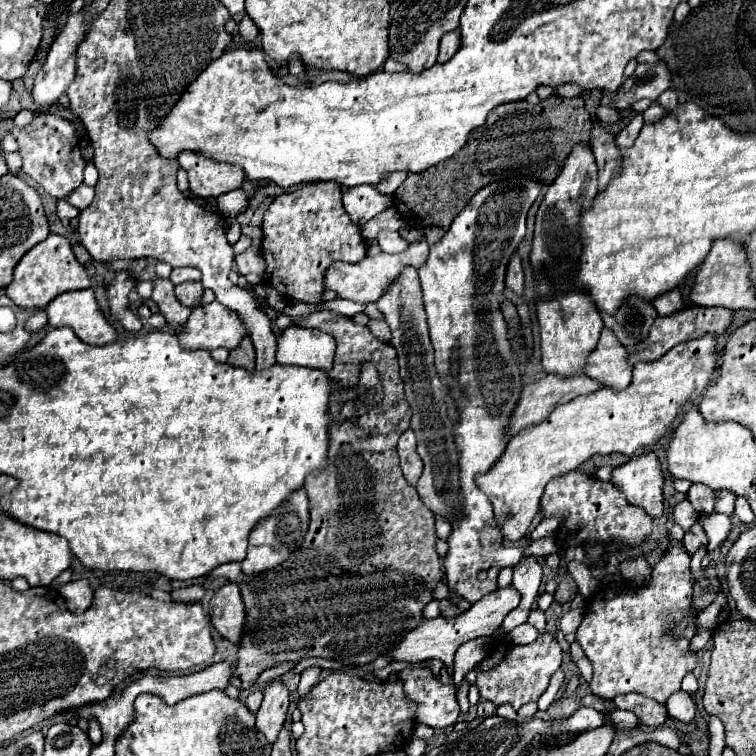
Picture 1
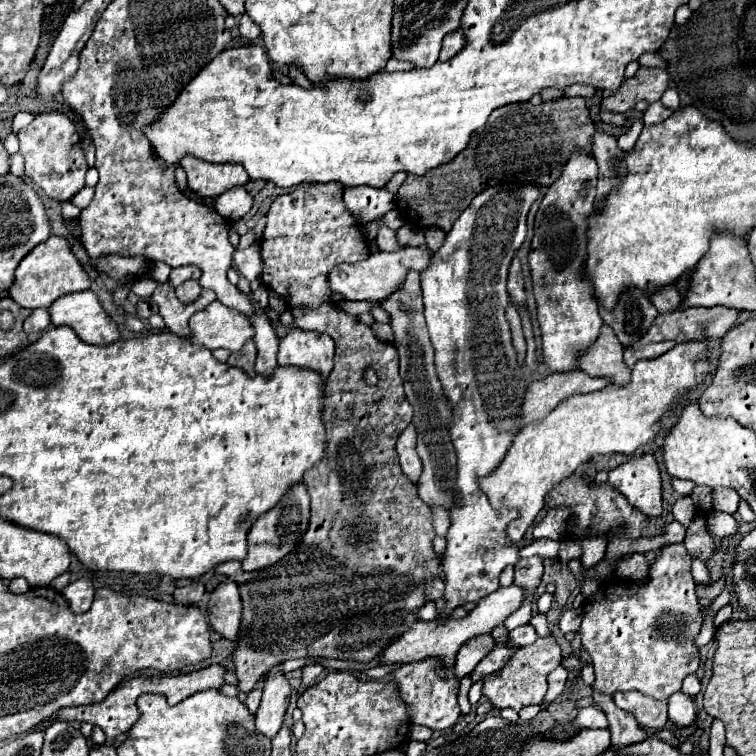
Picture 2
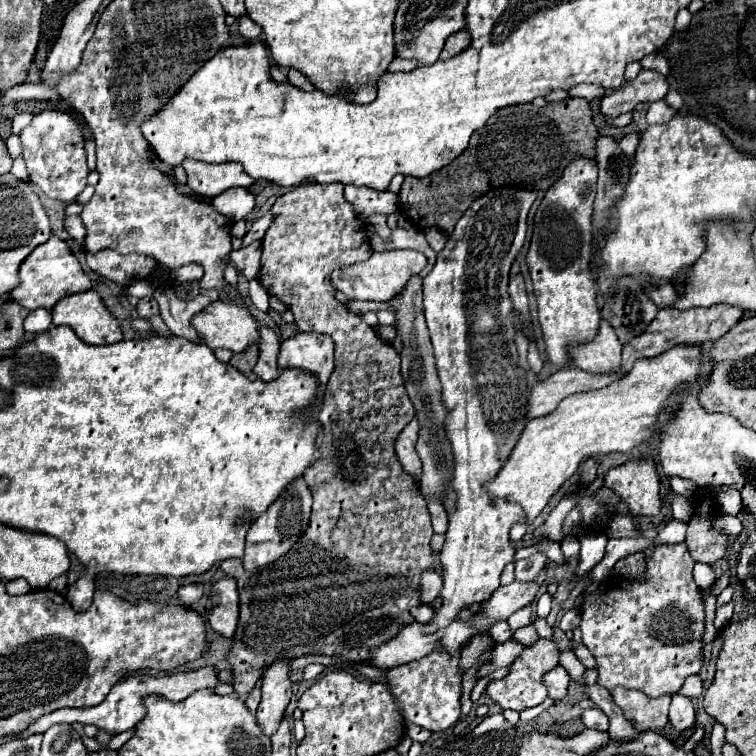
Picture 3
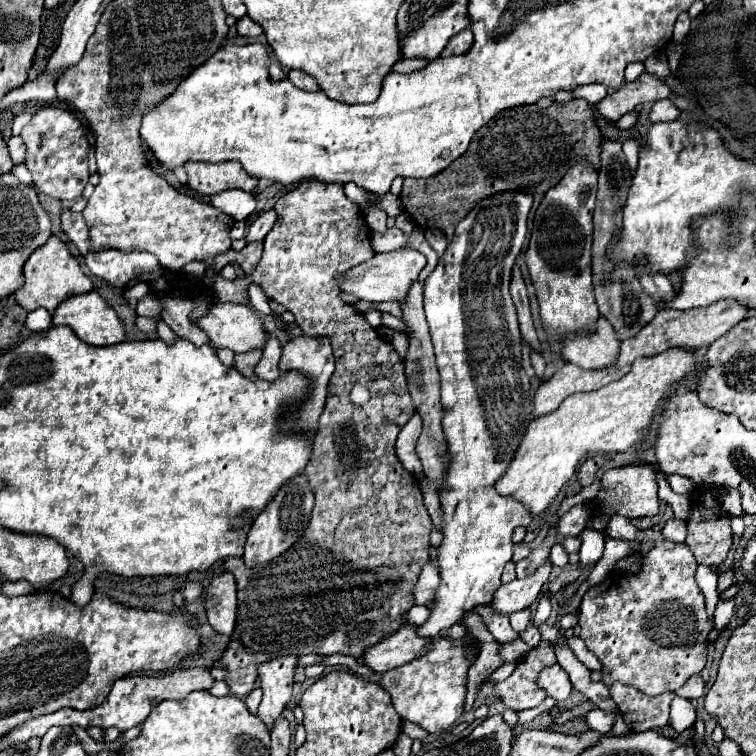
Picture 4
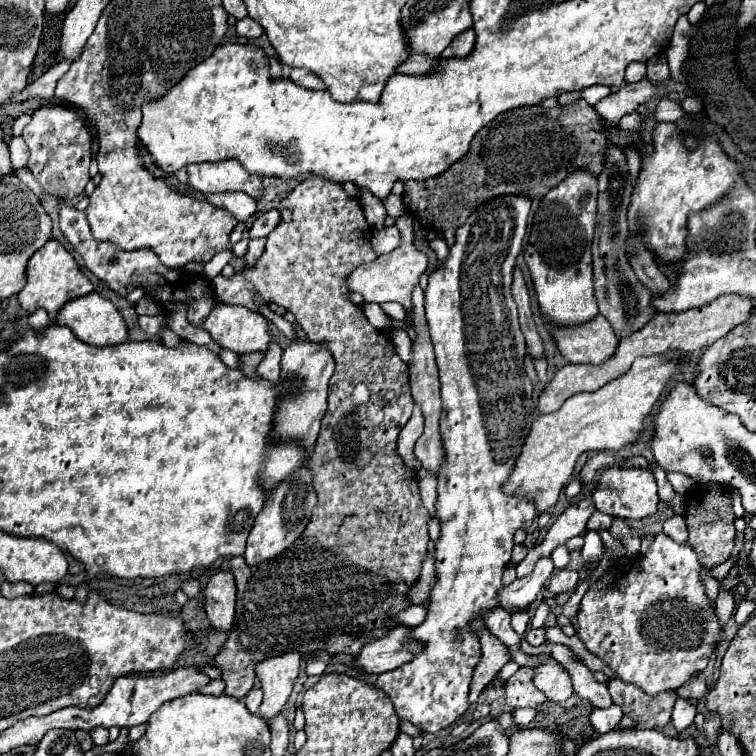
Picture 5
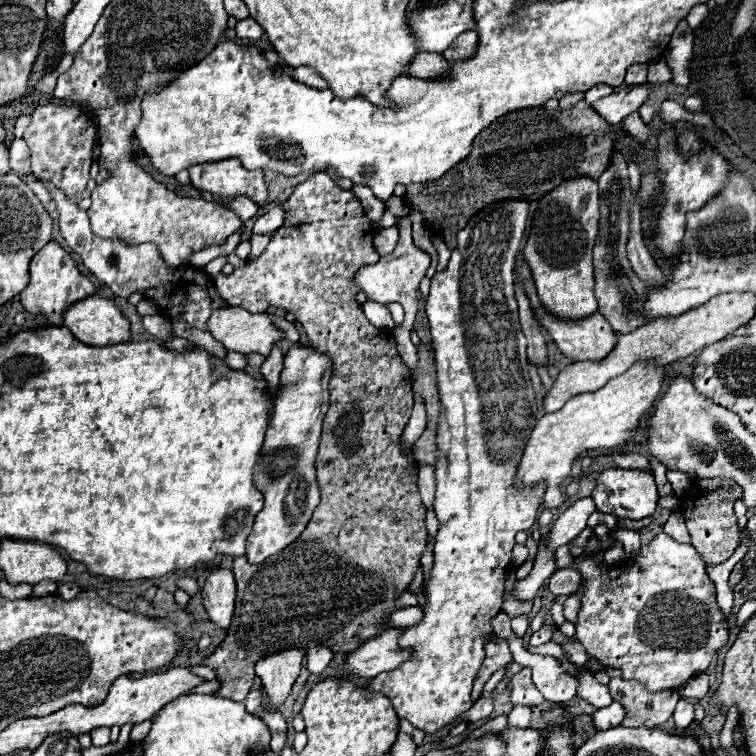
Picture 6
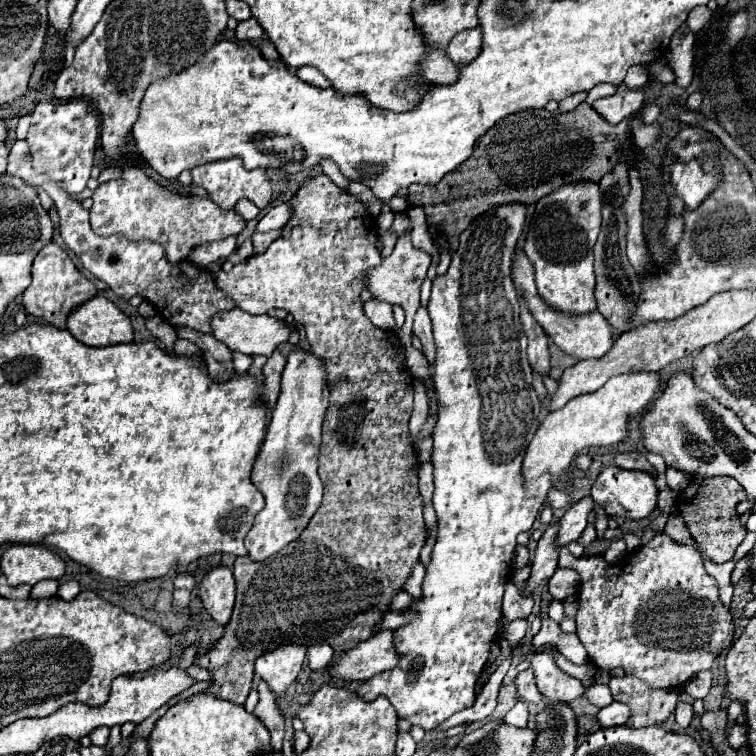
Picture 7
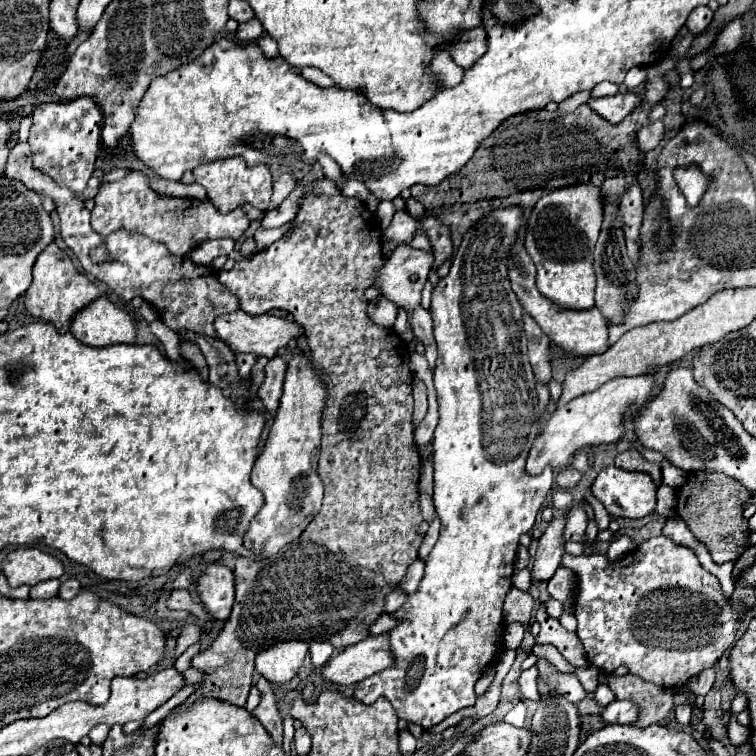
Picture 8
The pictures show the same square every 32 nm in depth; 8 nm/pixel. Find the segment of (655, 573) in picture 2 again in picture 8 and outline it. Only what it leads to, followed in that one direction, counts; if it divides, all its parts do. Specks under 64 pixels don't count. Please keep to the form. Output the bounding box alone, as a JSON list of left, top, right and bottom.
[562,536,748,688]

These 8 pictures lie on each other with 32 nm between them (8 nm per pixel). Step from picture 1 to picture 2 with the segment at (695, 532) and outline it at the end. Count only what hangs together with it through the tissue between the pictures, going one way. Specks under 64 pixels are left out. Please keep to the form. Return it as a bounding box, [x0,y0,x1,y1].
[684,508,722,562]

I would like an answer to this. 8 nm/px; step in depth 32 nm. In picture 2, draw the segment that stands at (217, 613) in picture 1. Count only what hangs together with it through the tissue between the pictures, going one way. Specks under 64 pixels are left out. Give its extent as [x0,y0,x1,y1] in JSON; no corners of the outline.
[208,580,242,640]

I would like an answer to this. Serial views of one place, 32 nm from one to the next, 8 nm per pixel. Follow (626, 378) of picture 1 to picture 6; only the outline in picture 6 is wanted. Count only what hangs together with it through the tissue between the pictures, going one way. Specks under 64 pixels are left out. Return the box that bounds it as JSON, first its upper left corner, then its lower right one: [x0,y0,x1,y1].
[514,260,616,362]

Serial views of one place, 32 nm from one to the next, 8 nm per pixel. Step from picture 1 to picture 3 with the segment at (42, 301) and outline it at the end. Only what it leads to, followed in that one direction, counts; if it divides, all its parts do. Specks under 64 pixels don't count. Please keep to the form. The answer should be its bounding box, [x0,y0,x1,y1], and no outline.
[12,236,92,310]

